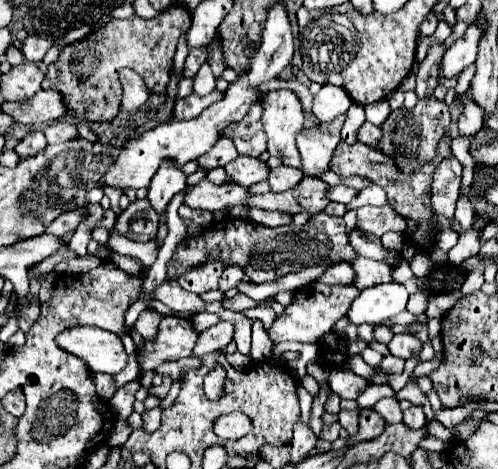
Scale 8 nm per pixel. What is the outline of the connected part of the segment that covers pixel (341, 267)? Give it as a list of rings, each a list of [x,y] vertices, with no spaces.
[[[340,262],[340,264],[330,266],[318,280],[326,282],[326,284],[352,284],[352,280],[356,280],[356,272],[354,272],[352,264]]]

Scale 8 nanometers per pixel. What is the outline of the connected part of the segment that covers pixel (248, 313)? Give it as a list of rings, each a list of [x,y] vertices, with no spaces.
[[[262,304],[262,306],[256,306],[256,308],[246,309],[241,313],[250,320],[254,320],[254,318],[262,320],[266,330],[268,330],[268,328],[270,328],[270,324],[274,322],[274,310],[272,310],[270,306],[266,306],[266,304]]]

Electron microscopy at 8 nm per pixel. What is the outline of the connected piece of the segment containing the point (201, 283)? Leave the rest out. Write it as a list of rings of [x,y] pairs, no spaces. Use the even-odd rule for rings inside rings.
[[[208,260],[208,264],[202,264],[200,268],[192,268],[192,272],[184,272],[178,278],[178,284],[194,294],[202,294],[208,290],[216,290],[218,288],[218,280],[224,272],[224,264],[220,264],[220,260]]]

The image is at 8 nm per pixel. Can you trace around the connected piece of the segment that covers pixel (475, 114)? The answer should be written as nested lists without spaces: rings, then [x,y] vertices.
[[[468,100],[460,118],[458,118],[458,134],[460,136],[470,136],[470,134],[478,134],[482,130],[482,108],[474,102]]]

